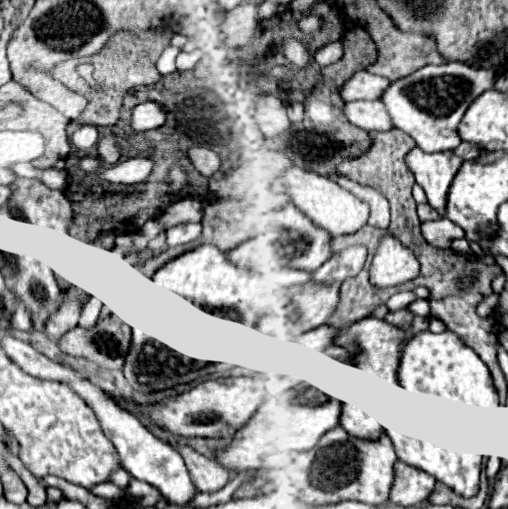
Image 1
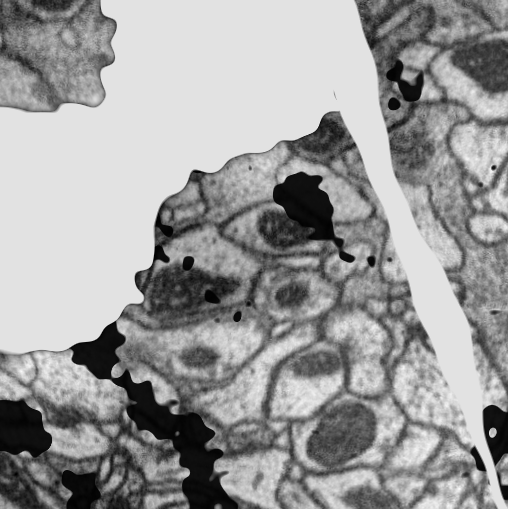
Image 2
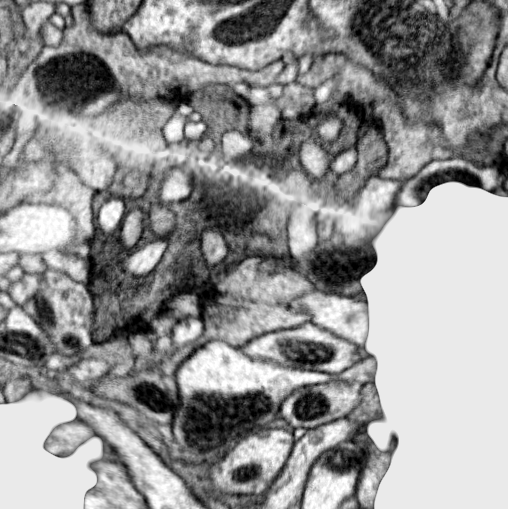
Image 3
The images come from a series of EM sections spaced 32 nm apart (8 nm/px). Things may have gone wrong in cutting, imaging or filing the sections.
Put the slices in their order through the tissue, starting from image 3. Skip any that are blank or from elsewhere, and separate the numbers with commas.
3, 1, 2

